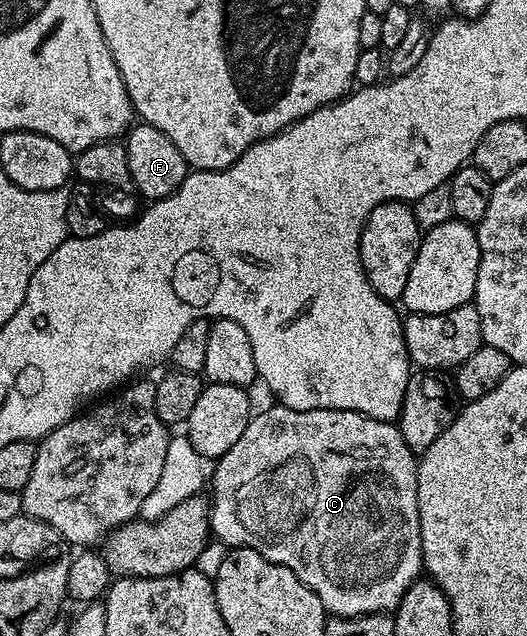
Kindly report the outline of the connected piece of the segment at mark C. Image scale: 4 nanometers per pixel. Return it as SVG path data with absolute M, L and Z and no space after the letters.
M273 404L270 410L265 410L262 414L254 413L249 419L243 436L239 436L239 440L232 448L227 448L227 452L223 457L216 459L214 466L217 467L211 470L213 494L211 493L211 505L209 508L212 537L216 541L218 538L219 541L226 542L226 547L236 548L238 546L246 546L255 552L259 552L267 560L271 560L275 564L283 564L287 568L291 568L291 572L295 572L295 576L299 576L299 580L303 580L303 584L307 584L307 588L311 588L311 592L315 592L315 596L319 596L319 600L324 604L326 611L330 615L338 618L358 618L364 614L389 614L396 611L397 606L407 592L407 588L411 588L411 584L422 577L423 574L423 563L421 561L421 525L419 524L419 500L417 499L417 464L418 459L415 457L413 450L407 448L400 429L393 422L375 420L374 418L367 417L365 414L351 412L350 410L296 410L295 408L287 408L280 404Z

